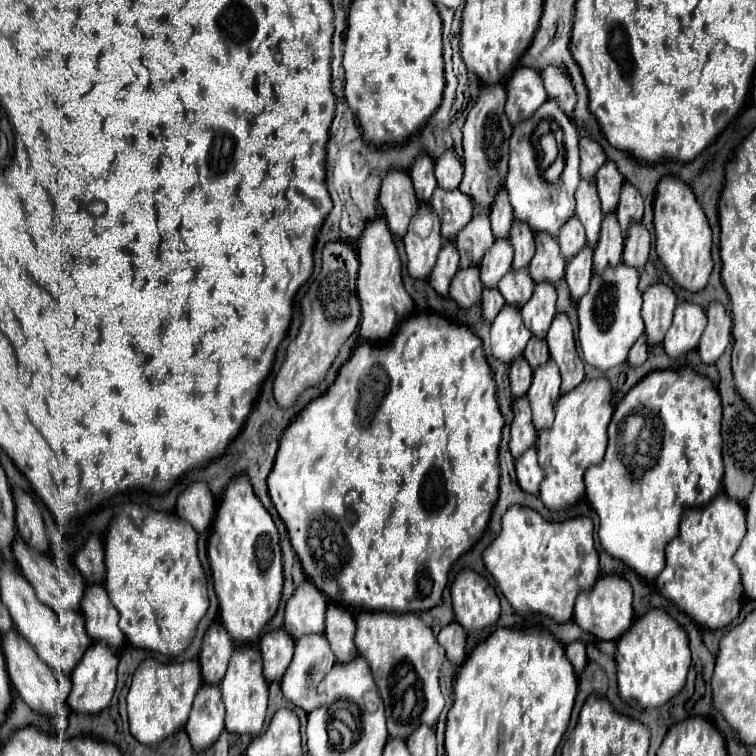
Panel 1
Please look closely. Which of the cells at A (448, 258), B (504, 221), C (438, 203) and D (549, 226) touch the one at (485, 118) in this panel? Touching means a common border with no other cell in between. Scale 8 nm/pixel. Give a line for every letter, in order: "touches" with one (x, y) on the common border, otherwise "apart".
A: apart
B: touches (494, 197)
C: touches (466, 194)
D: touches (508, 155)

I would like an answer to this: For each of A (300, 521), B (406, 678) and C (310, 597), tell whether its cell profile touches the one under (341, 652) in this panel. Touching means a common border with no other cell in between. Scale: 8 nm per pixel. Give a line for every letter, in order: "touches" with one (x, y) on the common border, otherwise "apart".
A: touches (341, 605)
B: touches (354, 635)
C: touches (324, 617)

